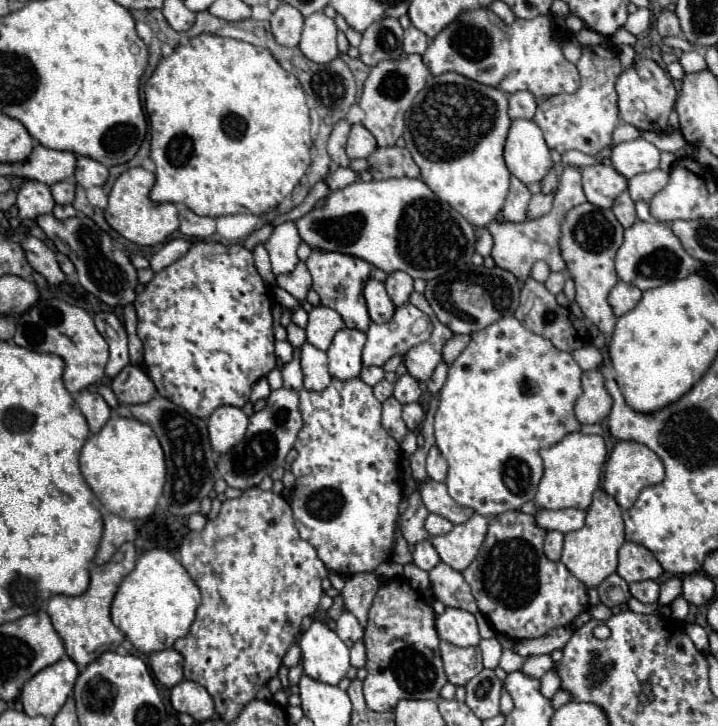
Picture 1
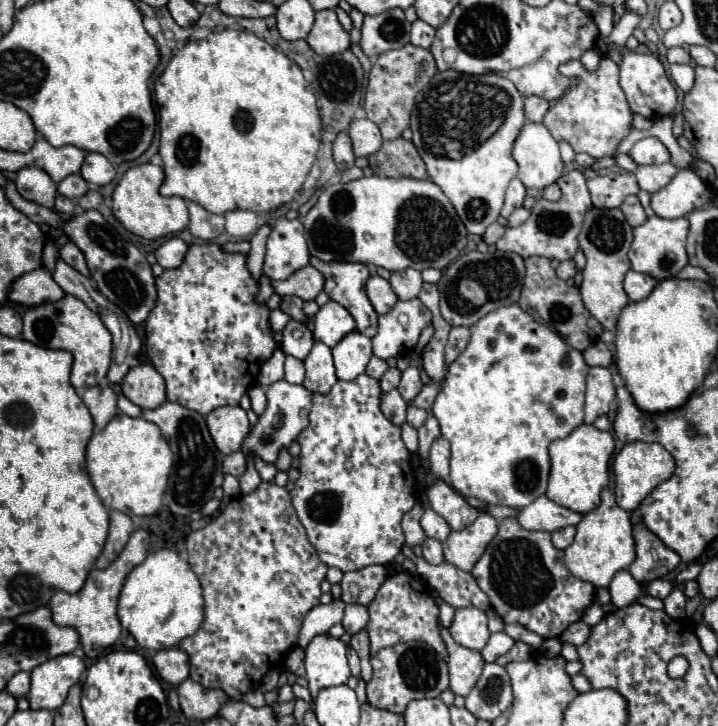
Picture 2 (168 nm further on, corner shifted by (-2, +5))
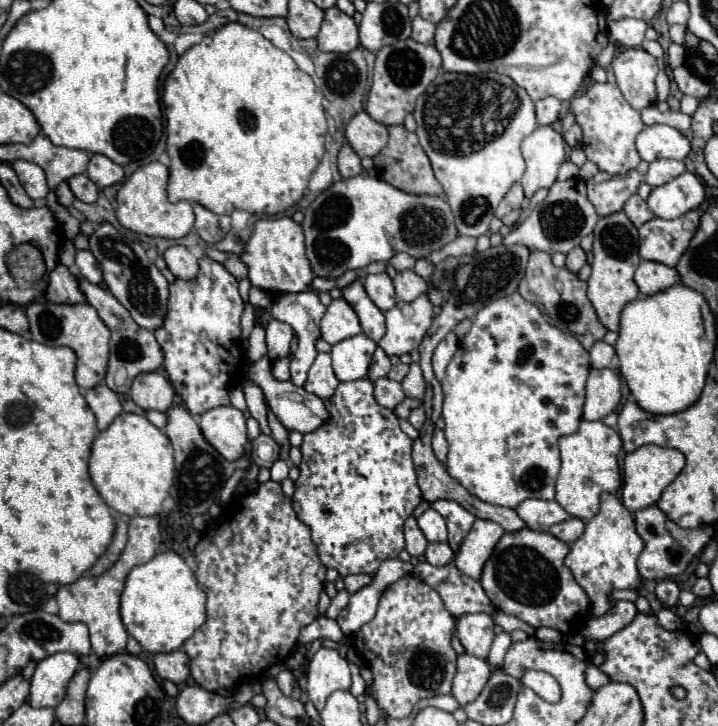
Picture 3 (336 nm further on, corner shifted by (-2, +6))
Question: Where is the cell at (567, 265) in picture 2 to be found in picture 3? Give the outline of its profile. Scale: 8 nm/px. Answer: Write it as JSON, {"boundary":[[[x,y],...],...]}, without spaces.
{"boundary":[[[577,246],[577,248],[573,248],[573,250],[567,254],[567,264],[565,264],[565,266],[567,266],[569,270],[573,270],[573,272],[579,272],[585,262],[587,262],[587,254],[583,252],[581,246]]]}

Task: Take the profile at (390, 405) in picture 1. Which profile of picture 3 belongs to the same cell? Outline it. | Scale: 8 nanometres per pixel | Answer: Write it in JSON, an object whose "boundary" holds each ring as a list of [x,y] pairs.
{"boundary":[[[379,378],[379,380],[375,380],[375,400],[381,406],[393,410],[403,398],[405,398],[405,394],[403,394],[399,382],[395,382],[391,378]]]}

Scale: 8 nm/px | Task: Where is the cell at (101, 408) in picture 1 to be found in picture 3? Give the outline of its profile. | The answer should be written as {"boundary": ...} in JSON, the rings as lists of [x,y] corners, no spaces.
{"boundary":[[[103,382],[99,386],[87,390],[85,400],[97,418],[99,430],[105,430],[121,414],[121,402],[119,402],[117,394],[113,390],[109,390]]]}

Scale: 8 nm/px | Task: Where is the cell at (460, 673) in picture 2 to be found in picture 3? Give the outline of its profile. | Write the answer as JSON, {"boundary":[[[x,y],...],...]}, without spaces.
{"boundary":[[[461,654],[457,658],[457,674],[453,680],[451,694],[455,696],[455,700],[461,706],[465,706],[481,694],[489,676],[491,676],[491,668],[489,668],[487,660],[475,658],[471,654]]]}

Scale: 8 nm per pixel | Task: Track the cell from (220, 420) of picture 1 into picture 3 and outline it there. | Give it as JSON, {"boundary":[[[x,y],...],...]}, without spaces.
{"boundary":[[[217,406],[201,414],[199,428],[205,440],[227,460],[239,460],[247,444],[245,416],[233,406]]]}

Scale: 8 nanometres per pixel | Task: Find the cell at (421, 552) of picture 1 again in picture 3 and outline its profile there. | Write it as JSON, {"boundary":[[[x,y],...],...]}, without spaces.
{"boundary":[[[447,542],[429,544],[425,550],[425,560],[433,566],[445,566],[445,564],[453,562],[453,550],[449,548]]]}

